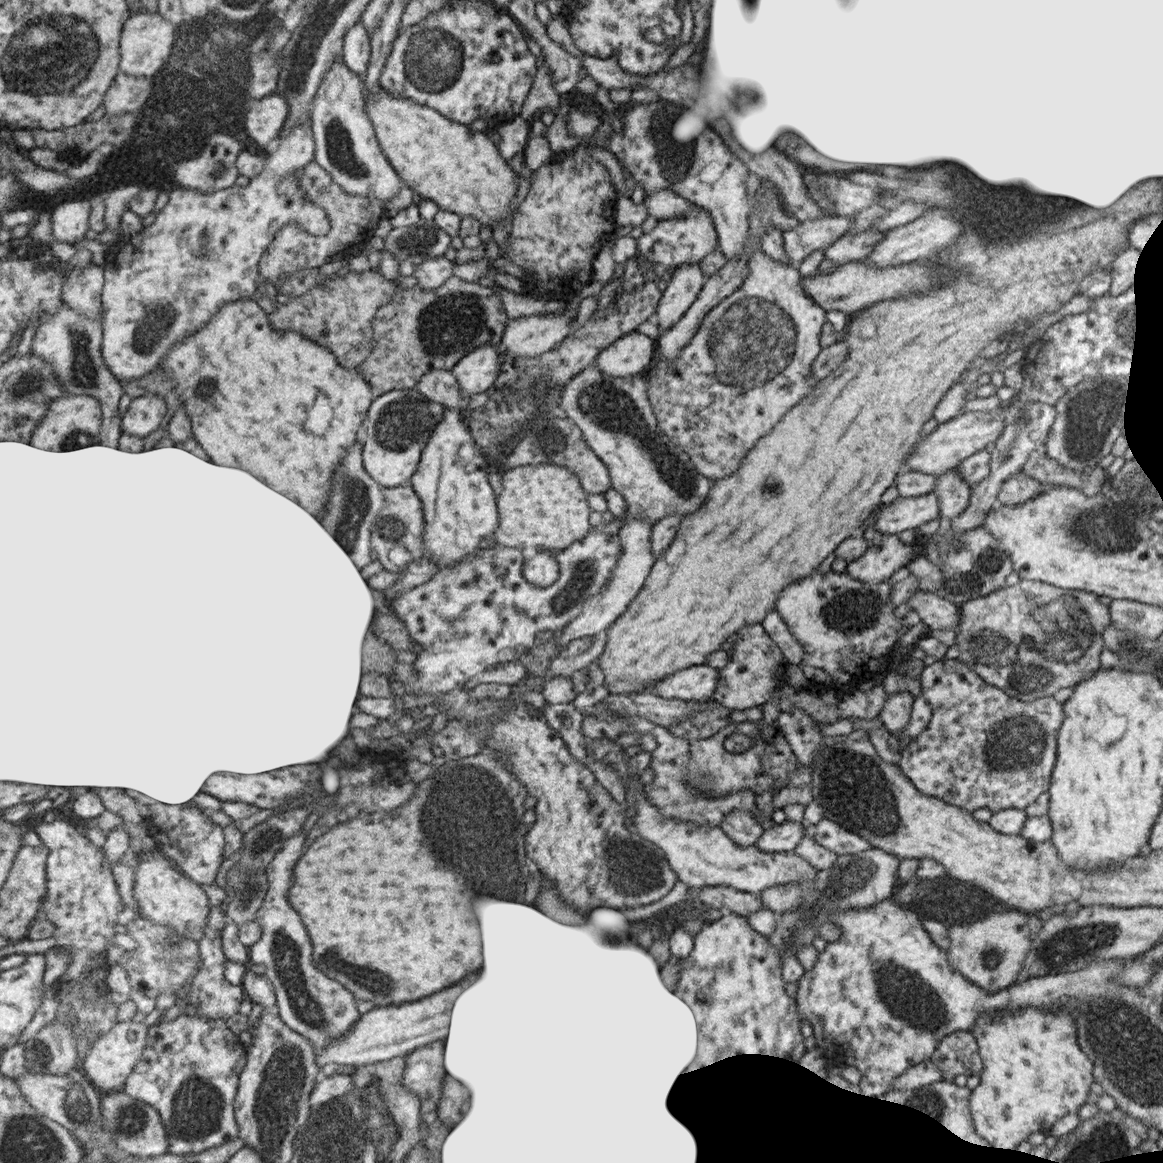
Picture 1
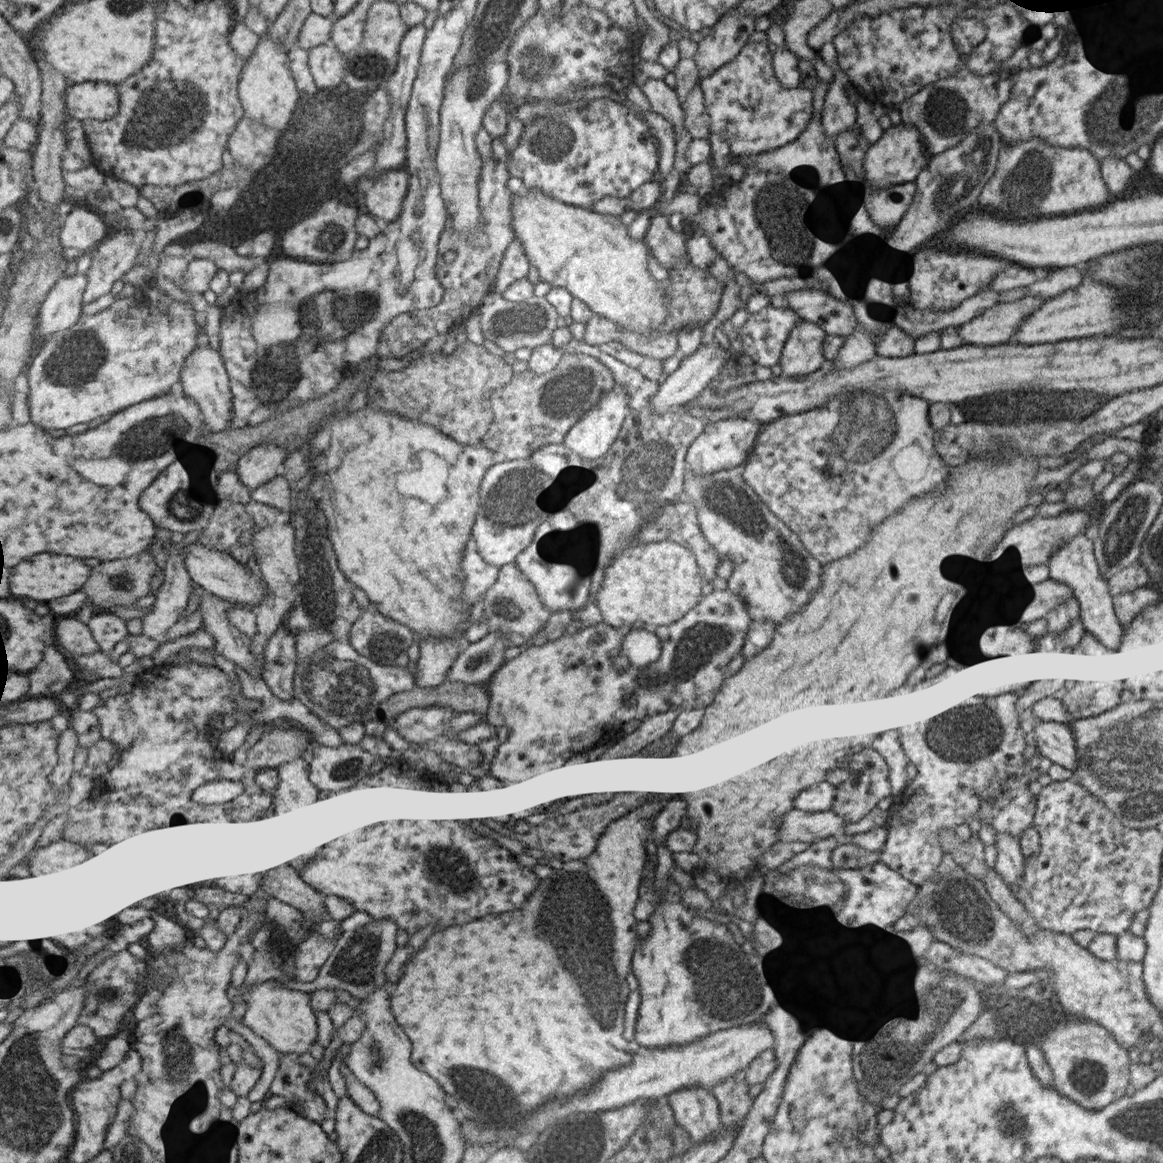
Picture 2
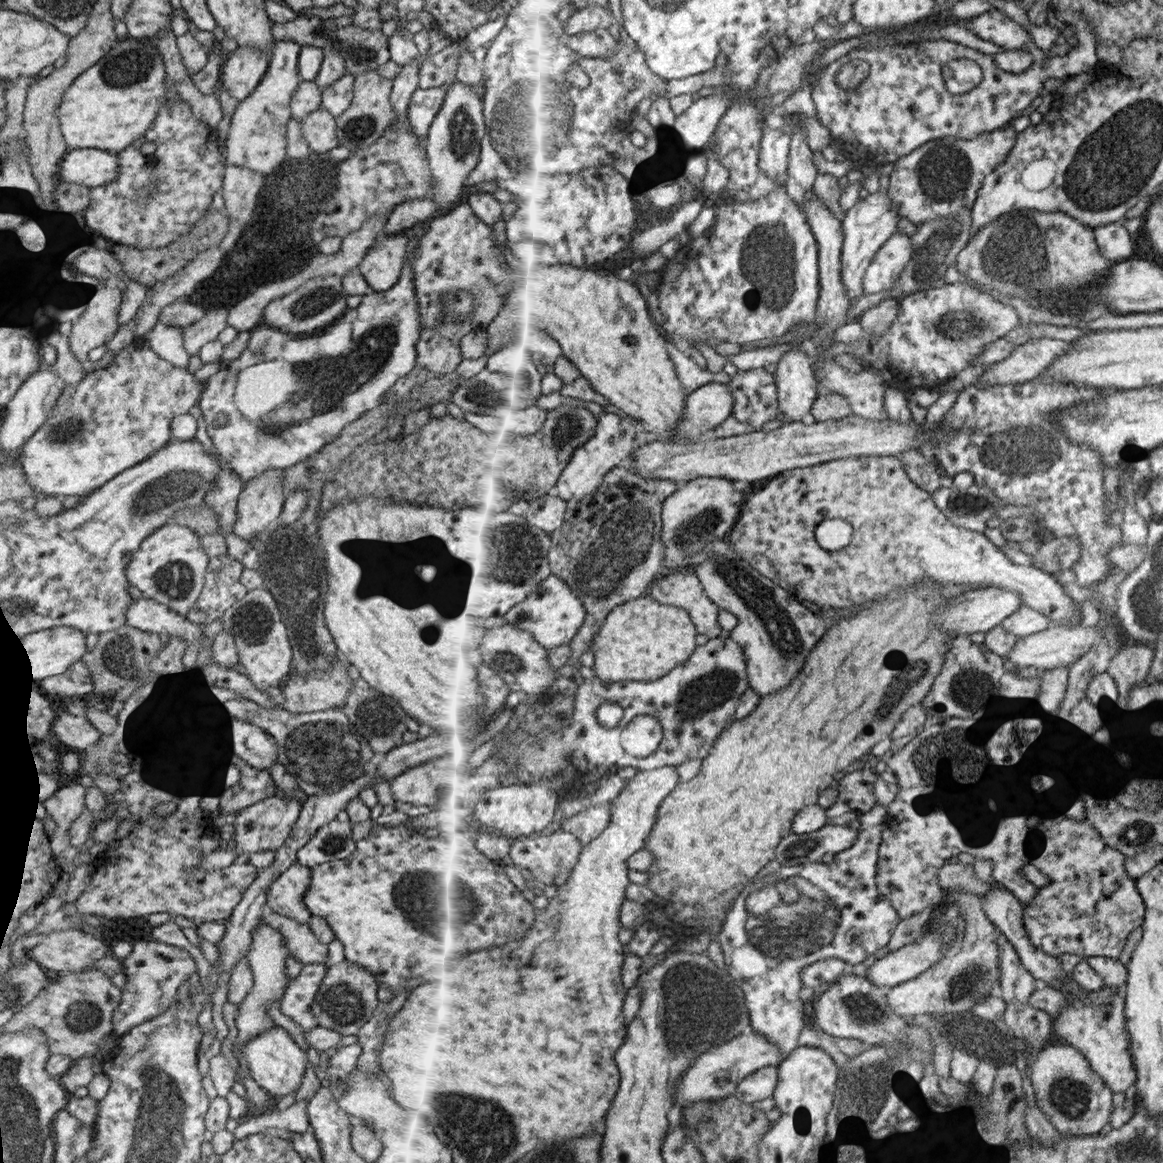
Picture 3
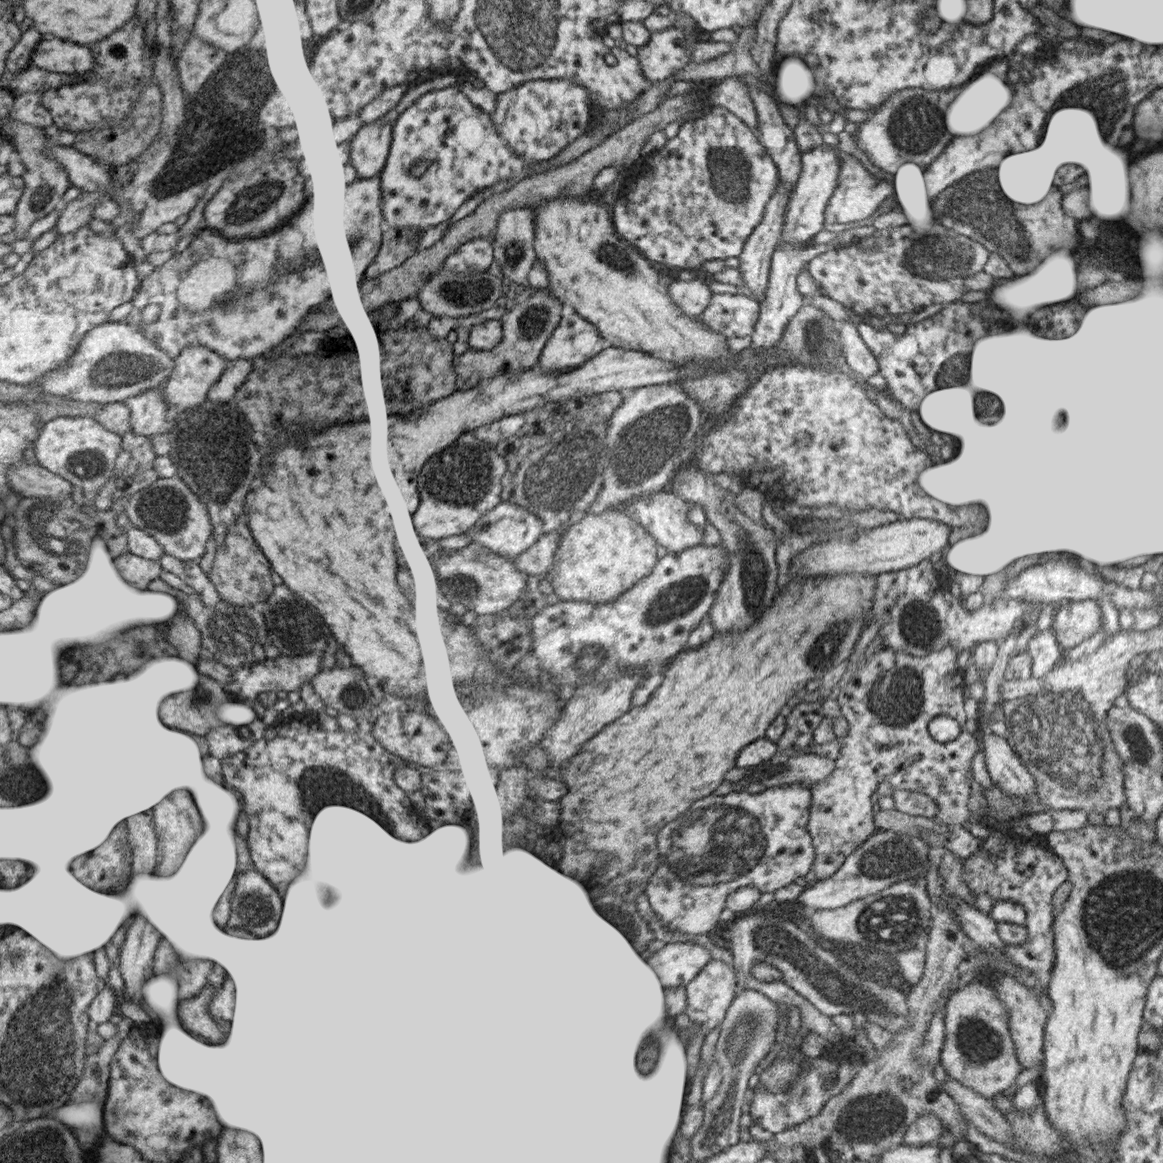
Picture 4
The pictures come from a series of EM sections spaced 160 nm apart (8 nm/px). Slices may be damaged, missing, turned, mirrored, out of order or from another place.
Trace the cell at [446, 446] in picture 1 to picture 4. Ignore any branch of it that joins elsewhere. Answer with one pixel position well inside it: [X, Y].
[511, 531]

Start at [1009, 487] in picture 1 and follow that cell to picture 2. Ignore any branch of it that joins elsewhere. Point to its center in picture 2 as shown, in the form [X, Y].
[1127, 605]

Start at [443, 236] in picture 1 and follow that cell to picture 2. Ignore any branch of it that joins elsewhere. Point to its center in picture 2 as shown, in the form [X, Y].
[529, 324]

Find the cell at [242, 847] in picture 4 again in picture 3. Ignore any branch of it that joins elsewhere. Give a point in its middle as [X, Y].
[305, 946]

